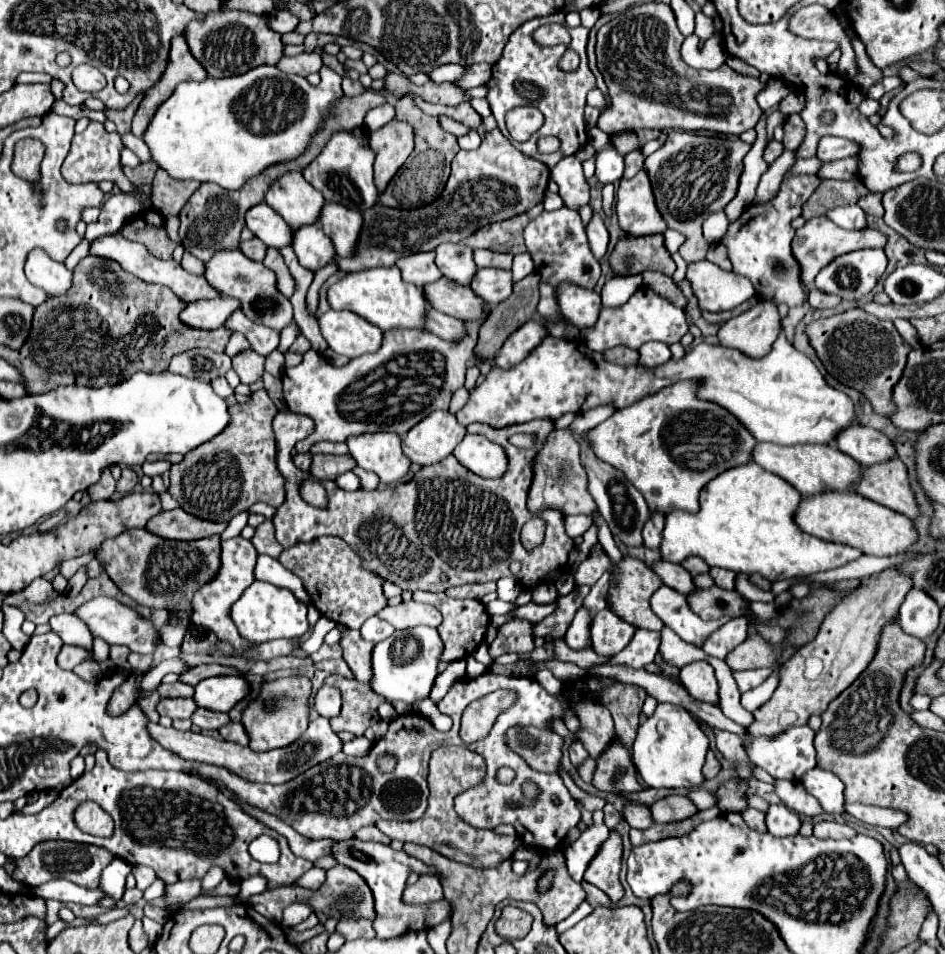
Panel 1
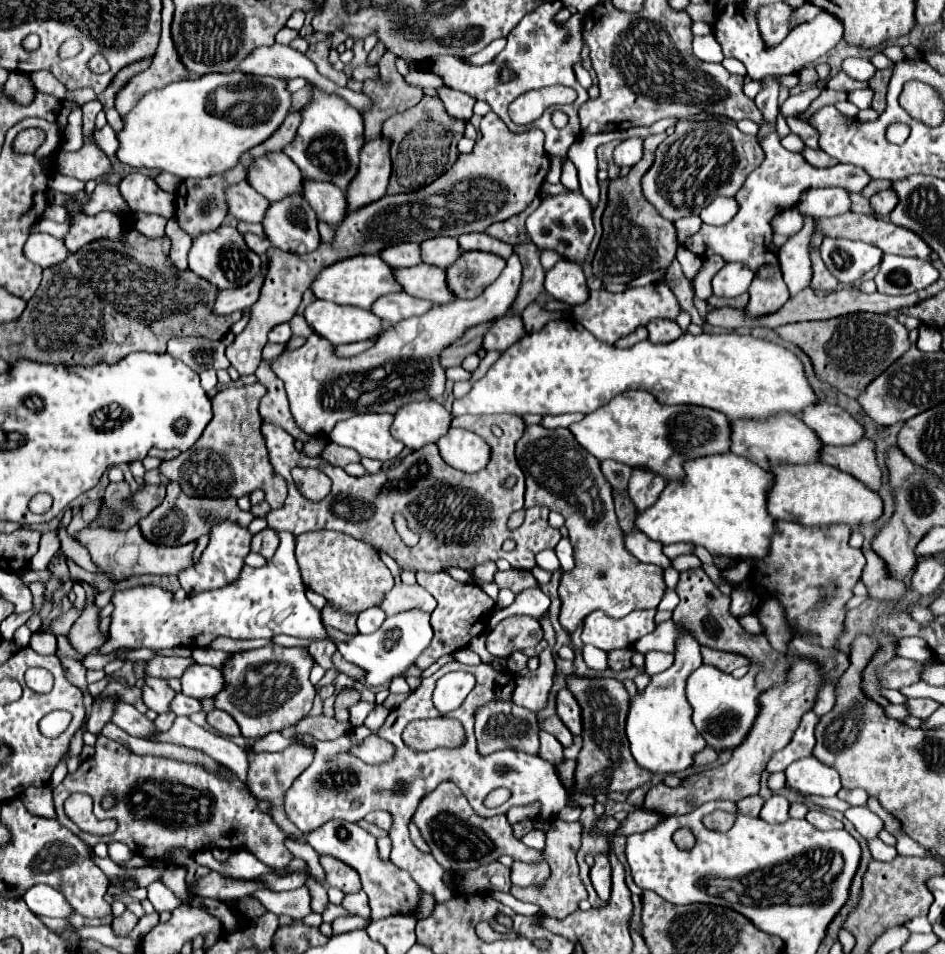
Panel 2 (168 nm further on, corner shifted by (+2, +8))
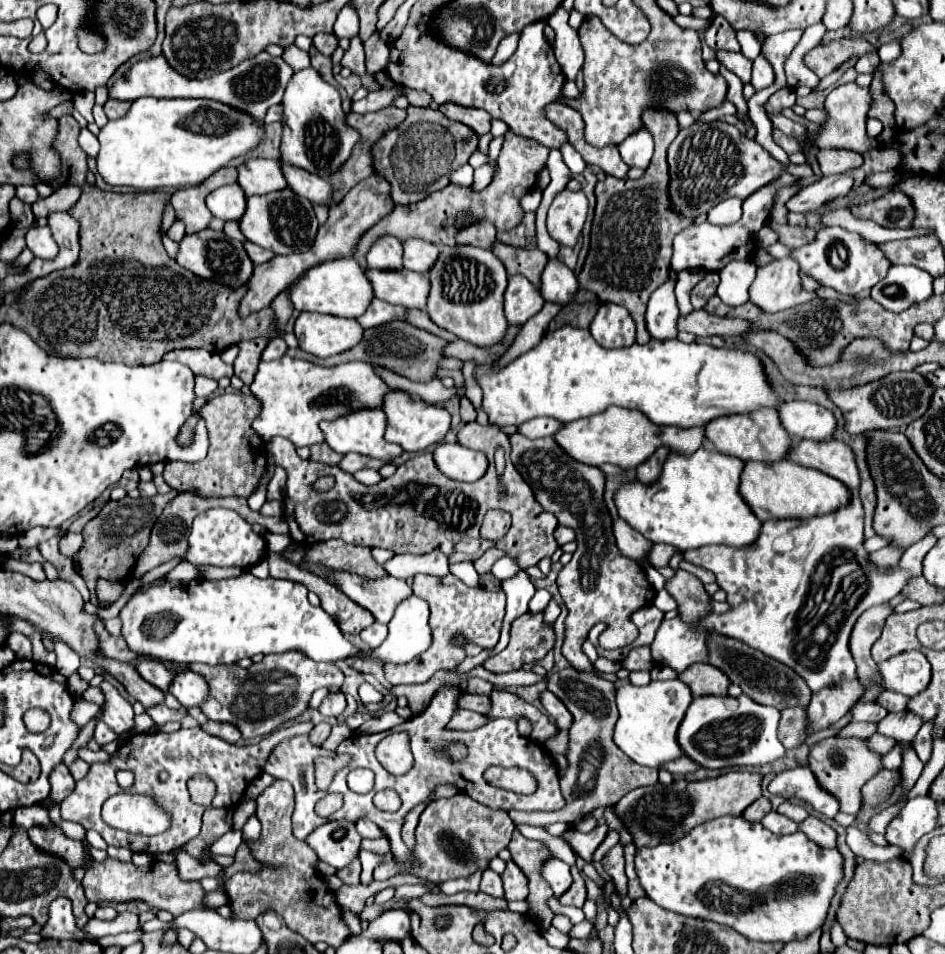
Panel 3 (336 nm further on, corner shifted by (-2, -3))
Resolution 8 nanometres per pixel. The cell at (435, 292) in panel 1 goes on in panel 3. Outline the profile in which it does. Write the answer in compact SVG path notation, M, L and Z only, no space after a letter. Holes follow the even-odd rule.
M369 270L371 284L375 286L375 298L389 304L399 304L405 308L423 310L429 300L431 282L427 274L421 272L393 272L393 270Z

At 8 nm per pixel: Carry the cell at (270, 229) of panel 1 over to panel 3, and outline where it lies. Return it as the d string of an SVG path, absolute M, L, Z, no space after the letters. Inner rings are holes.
M221 186L207 196L207 206L213 216L221 220L235 220L239 222L247 210L247 196L243 190L235 186Z

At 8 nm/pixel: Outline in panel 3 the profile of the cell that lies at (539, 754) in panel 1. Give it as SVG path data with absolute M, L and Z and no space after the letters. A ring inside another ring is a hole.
M457 710L451 718L451 728L477 730L477 728L485 726L487 722L491 722L491 718L487 714L479 714L479 712L473 712L473 710Z

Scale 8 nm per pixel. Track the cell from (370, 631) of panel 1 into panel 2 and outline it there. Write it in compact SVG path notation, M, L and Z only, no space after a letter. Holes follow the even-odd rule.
M371 607L367 611L361 611L357 617L357 629L359 633L375 633L381 623L385 621L387 615L383 615L383 611L379 607Z

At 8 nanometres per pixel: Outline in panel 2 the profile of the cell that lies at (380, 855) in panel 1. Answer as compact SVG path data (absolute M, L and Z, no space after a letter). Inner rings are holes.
M331 819L305 835L305 841L319 853L341 859L353 867L363 883L363 891L369 895L371 919L383 919L395 913L415 913L419 901L419 887L407 887L407 871L395 867L391 861L381 861L377 855L377 839L363 831L357 823L347 823L343 819Z

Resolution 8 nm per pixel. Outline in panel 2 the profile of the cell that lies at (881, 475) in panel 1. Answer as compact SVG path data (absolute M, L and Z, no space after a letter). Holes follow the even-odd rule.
M867 437L859 439L859 443L853 443L851 447L823 445L819 451L819 461L853 475L871 491L877 491L881 485L881 469L875 461L873 447L873 441L869 441Z

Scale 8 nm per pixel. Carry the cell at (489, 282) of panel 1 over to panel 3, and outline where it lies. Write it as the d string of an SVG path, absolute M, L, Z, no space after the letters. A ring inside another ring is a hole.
M443 246L429 278L431 298L427 302L427 310L437 326L481 348L503 342L509 328L505 316L501 314L503 292L507 288L507 270L493 252L473 246Z

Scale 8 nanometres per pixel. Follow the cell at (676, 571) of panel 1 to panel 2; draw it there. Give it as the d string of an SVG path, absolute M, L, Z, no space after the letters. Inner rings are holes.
M631 531L631 533L623 533L625 537L625 547L627 551L639 559L641 563L653 563L653 565L659 565L659 567L671 567L671 561L663 555L663 545L653 541L653 539L647 539L647 535L643 535L641 531Z

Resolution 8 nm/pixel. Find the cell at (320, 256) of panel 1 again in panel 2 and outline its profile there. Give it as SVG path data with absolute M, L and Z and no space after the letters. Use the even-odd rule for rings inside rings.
M287 195L279 203L269 203L261 227L273 247L293 253L311 253L319 247L317 215L303 195Z

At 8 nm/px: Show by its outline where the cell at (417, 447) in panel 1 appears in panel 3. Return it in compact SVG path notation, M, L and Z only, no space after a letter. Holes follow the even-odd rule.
M403 390L389 394L387 402L383 402L383 412L387 414L387 432L385 432L387 442L399 444L405 452L423 452L427 448L433 448L445 438L451 424L451 416L445 408L427 404L423 400L413 400Z

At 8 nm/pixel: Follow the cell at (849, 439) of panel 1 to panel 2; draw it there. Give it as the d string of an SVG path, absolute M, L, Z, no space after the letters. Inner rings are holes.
M819 401L807 407L801 419L827 445L851 445L863 437L863 427L839 405Z

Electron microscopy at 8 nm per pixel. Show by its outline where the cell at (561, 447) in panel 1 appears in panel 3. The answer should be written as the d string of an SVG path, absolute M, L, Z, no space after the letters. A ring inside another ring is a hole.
M511 434L511 460L523 480L531 486L535 500L543 506L545 512L551 512L561 526L575 530L577 550L569 564L557 576L557 586L565 606L569 608L569 616L565 620L565 640L563 640L563 656L571 662L573 668L585 672L594 671L581 646L587 638L587 632L597 622L605 622L607 628L601 634L603 648L621 648L627 642L633 642L637 630L631 622L631 614L653 602L655 590L647 582L645 570L623 558L617 550L613 536L613 520L603 500L605 492L605 472L581 464L571 458L563 448L557 446L553 438L529 440L523 434Z

